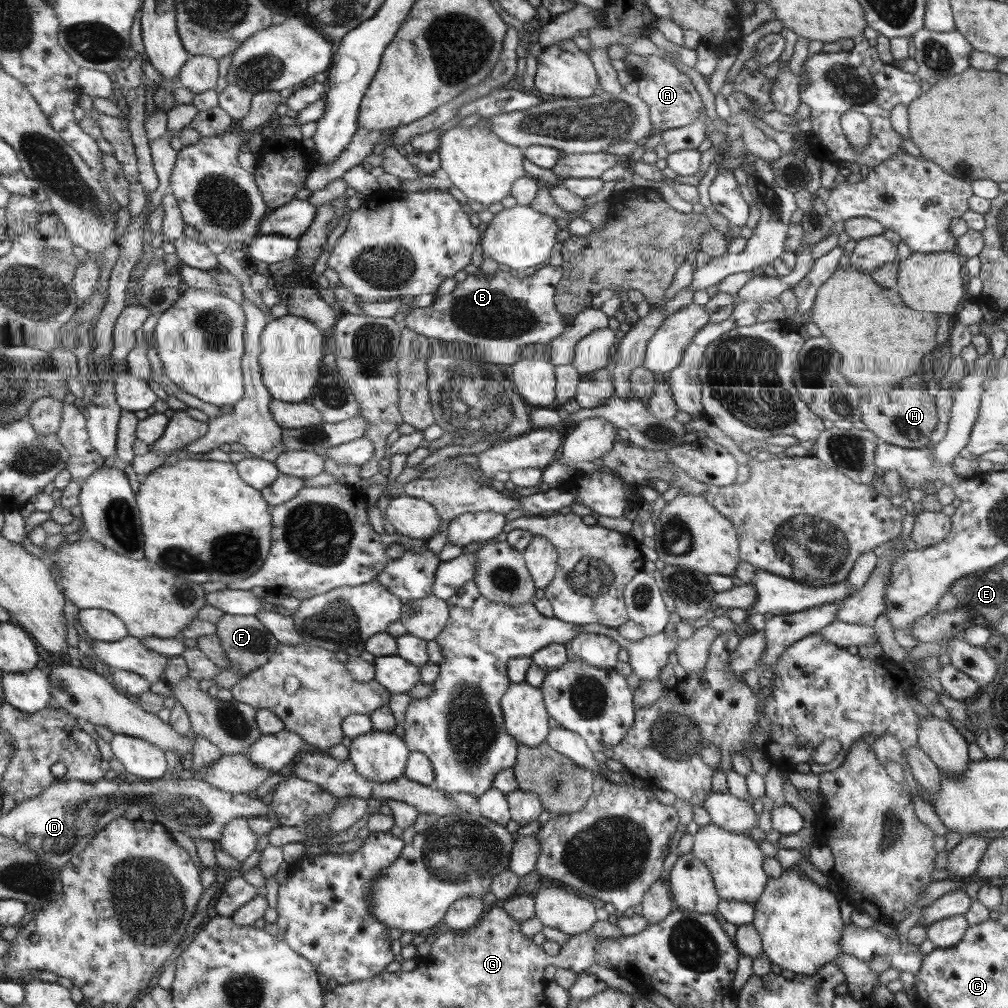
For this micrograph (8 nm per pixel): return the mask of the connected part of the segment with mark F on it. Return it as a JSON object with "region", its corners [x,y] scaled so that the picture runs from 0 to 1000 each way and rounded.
{"region":[[[221,608],[213,621],[213,630],[219,638],[219,644],[223,648],[223,654],[227,656],[227,667],[234,670],[247,670],[251,665],[261,662],[265,658],[268,649],[271,649],[276,637],[267,630],[267,627],[259,620],[251,610],[239,611]]]}

